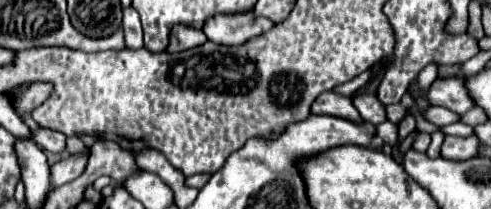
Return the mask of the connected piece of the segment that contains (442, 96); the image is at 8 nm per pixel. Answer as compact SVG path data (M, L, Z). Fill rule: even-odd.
M450 77L450 79L436 79L428 91L428 99L432 105L448 107L454 113L466 113L474 107L474 99L470 91L466 89L466 83L462 77Z

